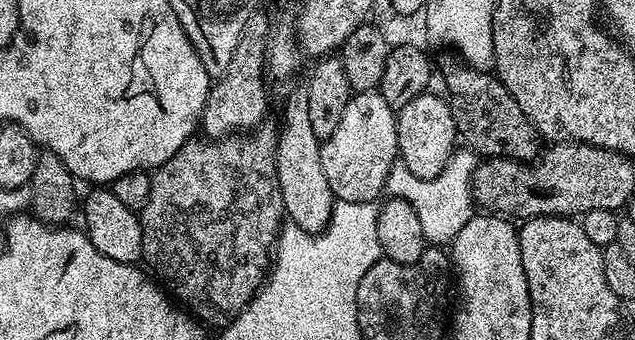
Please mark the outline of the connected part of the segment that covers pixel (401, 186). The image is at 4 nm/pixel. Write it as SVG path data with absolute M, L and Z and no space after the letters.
M473 150L454 151L447 162L443 174L430 180L415 178L411 170L400 162L393 165L391 174L385 183L385 192L390 197L411 202L415 214L419 214L419 222L427 226L430 237L433 236L438 245L445 246L457 237L459 230L467 226L467 222L475 215L475 201L473 198L473 172L479 163L479 156Z

